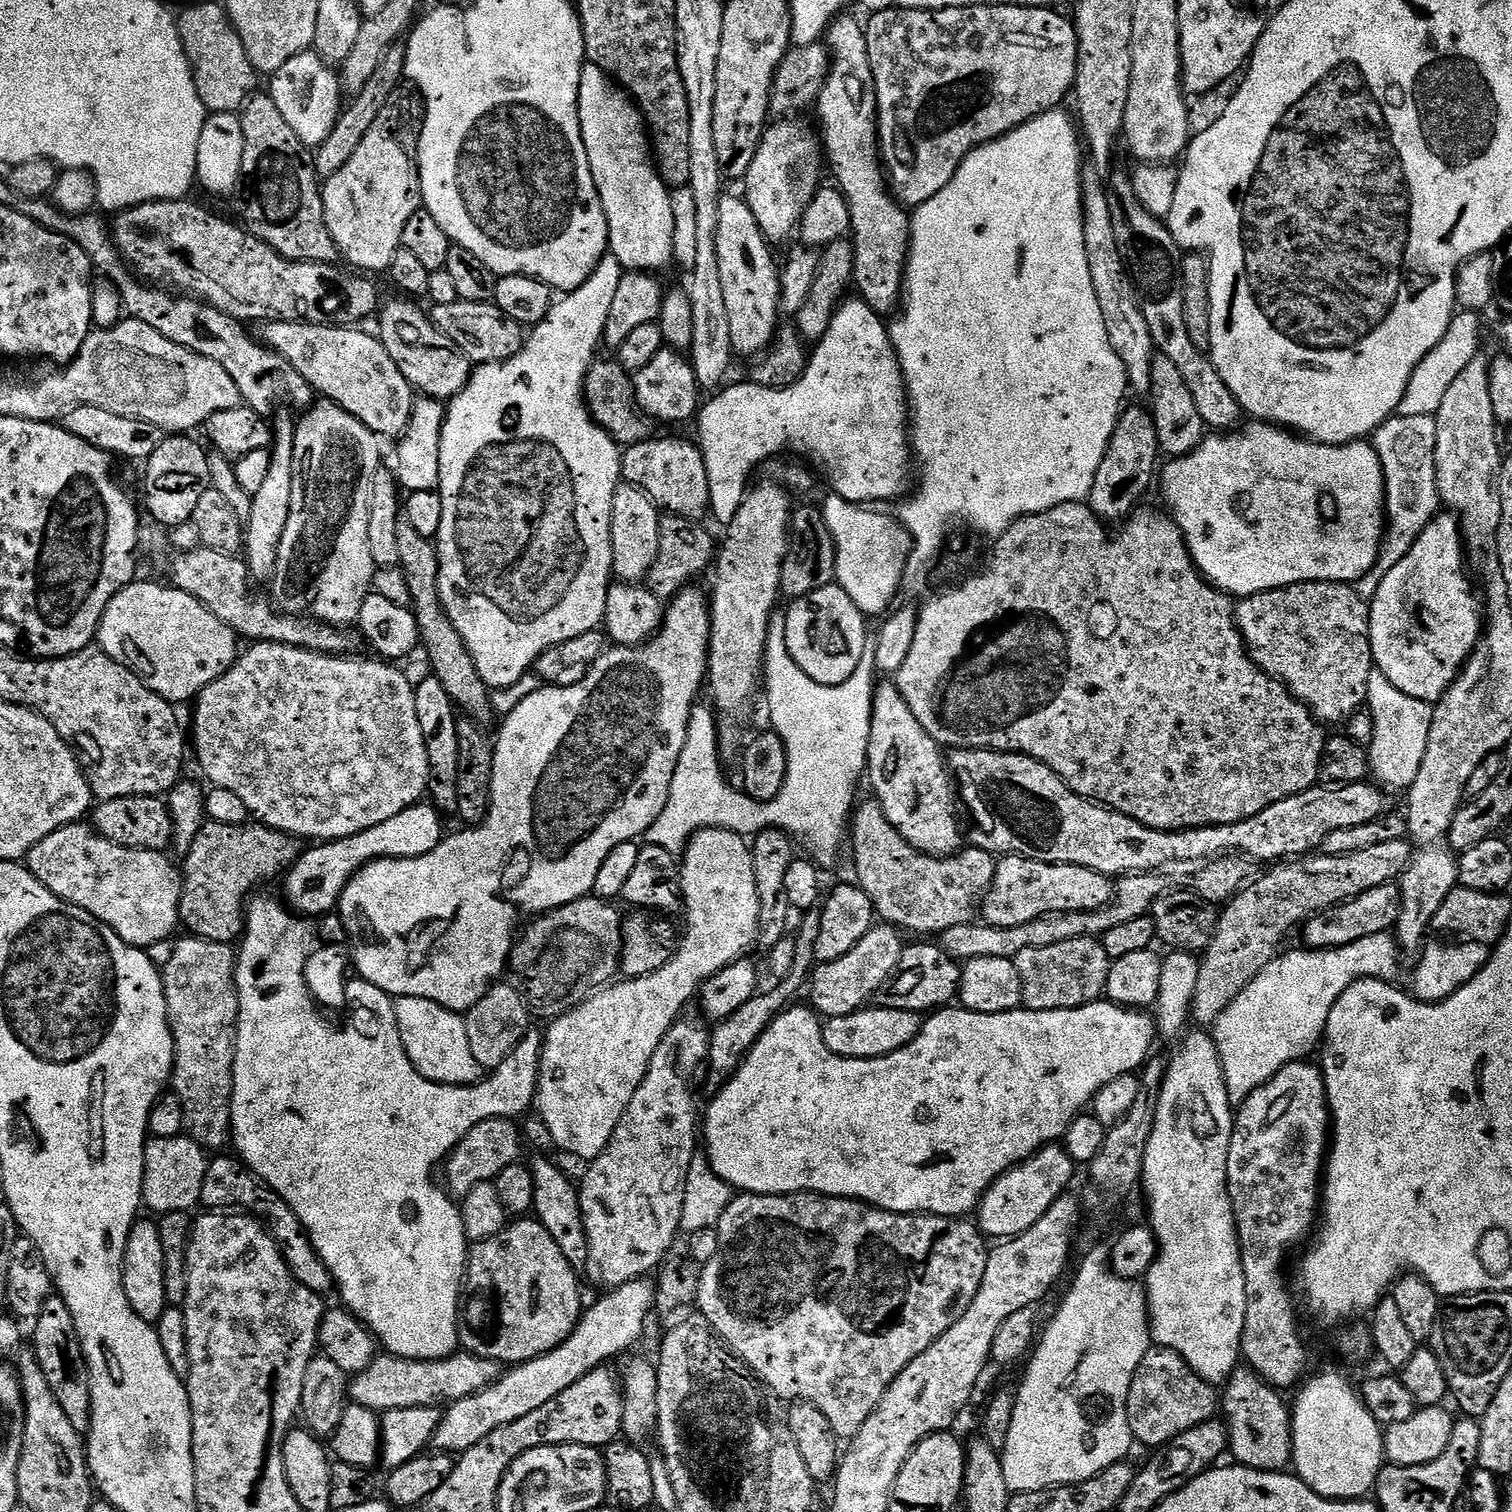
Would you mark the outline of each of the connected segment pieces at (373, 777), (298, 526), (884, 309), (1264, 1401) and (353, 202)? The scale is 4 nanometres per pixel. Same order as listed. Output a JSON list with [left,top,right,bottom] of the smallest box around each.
[[190,640,430,842],[270,399,382,626],[814,15,912,318],[1222,1370,1292,1472],[323,82,424,274]]

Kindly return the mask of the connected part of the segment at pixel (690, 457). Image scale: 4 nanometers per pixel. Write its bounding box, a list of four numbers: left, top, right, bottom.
[620,436,710,521]

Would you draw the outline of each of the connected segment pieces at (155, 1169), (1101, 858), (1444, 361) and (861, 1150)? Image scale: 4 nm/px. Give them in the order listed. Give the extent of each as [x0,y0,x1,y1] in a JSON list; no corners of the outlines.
[[144,1134,210,1214],[946,748,1385,878],[1402,311,1481,416],[702,1002,1154,1218]]

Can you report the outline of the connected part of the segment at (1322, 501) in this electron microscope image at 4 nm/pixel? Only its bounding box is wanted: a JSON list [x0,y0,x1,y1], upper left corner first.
[1158,422,1386,598]

